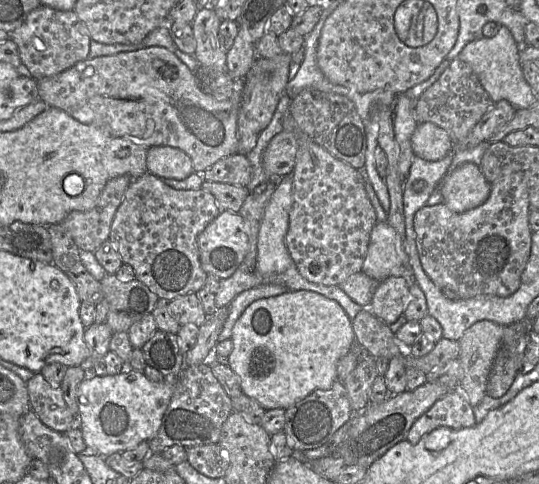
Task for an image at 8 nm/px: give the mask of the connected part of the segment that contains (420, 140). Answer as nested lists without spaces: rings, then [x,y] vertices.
[[[431,122],[417,124],[411,136],[411,146],[414,155],[427,161],[440,160],[454,151],[450,135]]]

